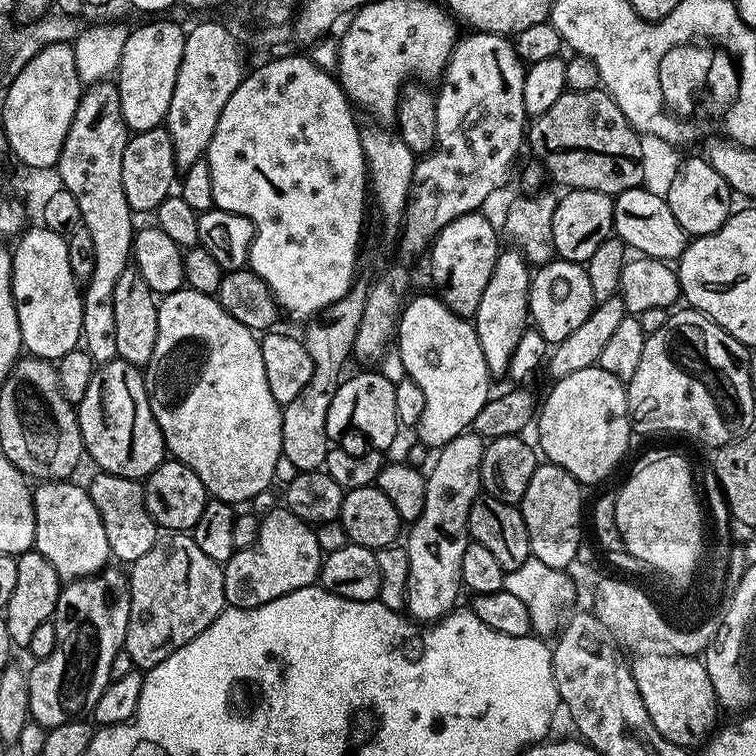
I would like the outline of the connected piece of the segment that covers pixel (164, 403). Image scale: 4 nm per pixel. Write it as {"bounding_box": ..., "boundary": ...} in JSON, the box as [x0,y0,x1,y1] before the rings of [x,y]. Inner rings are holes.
{"bounding_box":[144,286,283,506],"boundary":[[[187,286],[163,297],[157,303],[156,309],[158,310],[158,342],[154,342],[152,361],[146,365],[144,385],[148,391],[148,401],[150,410],[154,414],[154,422],[158,422],[158,430],[162,430],[167,455],[171,459],[180,460],[186,466],[190,466],[190,470],[194,470],[194,474],[198,474],[198,478],[204,483],[204,489],[208,491],[209,497],[239,506],[243,500],[252,500],[255,496],[262,495],[271,486],[272,479],[276,476],[276,467],[282,464],[283,414],[282,406],[274,402],[274,394],[270,394],[270,385],[266,383],[266,366],[262,366],[262,350],[257,333],[242,326],[242,322],[238,322],[238,318],[230,315],[215,296],[207,296]]]}

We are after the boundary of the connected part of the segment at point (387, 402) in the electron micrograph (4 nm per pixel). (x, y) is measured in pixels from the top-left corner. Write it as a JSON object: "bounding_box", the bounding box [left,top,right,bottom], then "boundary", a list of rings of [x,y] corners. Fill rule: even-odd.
{"bounding_box":[326,370,401,450],"boundary":[[[360,370],[357,376],[345,379],[337,387],[333,401],[326,413],[326,434],[329,441],[336,442],[348,427],[357,428],[371,447],[376,450],[388,450],[396,440],[396,432],[401,431],[398,422],[398,410],[394,406],[395,384],[391,384],[378,370]]]}

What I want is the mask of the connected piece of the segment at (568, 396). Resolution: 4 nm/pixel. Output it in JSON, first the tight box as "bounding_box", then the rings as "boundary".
{"bounding_box":[534,366,634,486],"boundary":[[[599,366],[586,370],[574,370],[574,374],[566,374],[566,378],[555,381],[551,385],[548,397],[543,397],[538,408],[538,419],[534,429],[540,435],[539,451],[549,464],[562,466],[566,474],[570,474],[581,486],[600,484],[620,464],[620,459],[628,452],[628,443],[634,439],[632,424],[626,414],[626,385],[624,381],[614,378]]]}

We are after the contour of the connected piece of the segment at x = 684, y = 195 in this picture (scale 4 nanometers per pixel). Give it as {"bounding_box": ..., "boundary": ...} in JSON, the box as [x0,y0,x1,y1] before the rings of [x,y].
{"bounding_box":[666,156,734,242],"boundary":[[[699,156],[681,159],[674,180],[666,195],[666,203],[670,210],[670,218],[678,225],[678,230],[686,234],[689,241],[699,242],[717,236],[734,215],[734,193],[726,178],[720,173],[715,163]]]}

